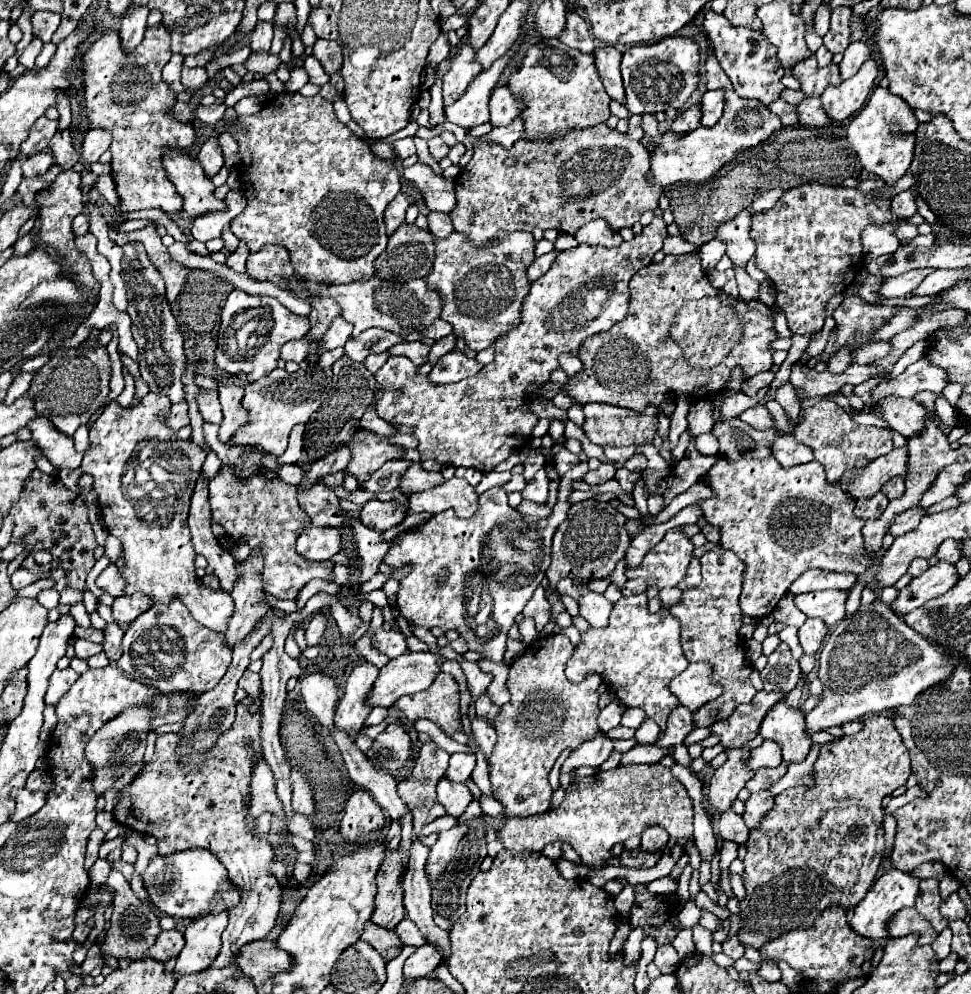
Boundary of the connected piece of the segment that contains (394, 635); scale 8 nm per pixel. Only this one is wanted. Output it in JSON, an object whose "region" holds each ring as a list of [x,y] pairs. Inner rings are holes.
{"region":[[[377,628],[375,634],[373,634],[373,646],[387,654],[389,658],[399,658],[401,654],[407,652],[407,642],[405,642],[405,636],[401,632],[395,632],[395,630],[389,630],[385,632],[383,628]]]}

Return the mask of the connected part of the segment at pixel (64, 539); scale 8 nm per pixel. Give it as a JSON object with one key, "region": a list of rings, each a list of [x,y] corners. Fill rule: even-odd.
{"region":[[[39,468],[33,470],[29,482],[25,482],[25,490],[21,490],[21,498],[11,506],[9,514],[15,520],[15,528],[11,534],[11,544],[23,544],[25,548],[33,548],[33,544],[41,542],[47,552],[51,552],[51,578],[55,582],[55,590],[61,596],[61,604],[75,604],[83,598],[85,578],[95,564],[93,550],[97,546],[95,534],[91,530],[87,508],[79,500],[77,494],[67,490],[57,476],[49,476]]]}

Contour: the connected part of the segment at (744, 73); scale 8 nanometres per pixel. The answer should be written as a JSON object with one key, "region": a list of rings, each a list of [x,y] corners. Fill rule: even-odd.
{"region":[[[707,10],[703,14],[703,28],[711,42],[715,44],[715,56],[725,70],[725,74],[731,78],[733,90],[741,98],[755,98],[763,104],[771,104],[779,98],[779,92],[783,90],[781,78],[783,68],[777,62],[777,50],[773,44],[769,44],[761,32],[749,30],[749,28],[735,28],[727,22],[723,14],[717,14],[713,10]]]}

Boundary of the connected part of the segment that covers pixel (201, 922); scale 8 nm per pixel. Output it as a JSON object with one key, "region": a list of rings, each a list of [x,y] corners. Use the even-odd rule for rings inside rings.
{"region":[[[227,914],[201,916],[185,930],[185,948],[177,956],[173,978],[207,970],[219,954],[221,934],[227,926]]]}

